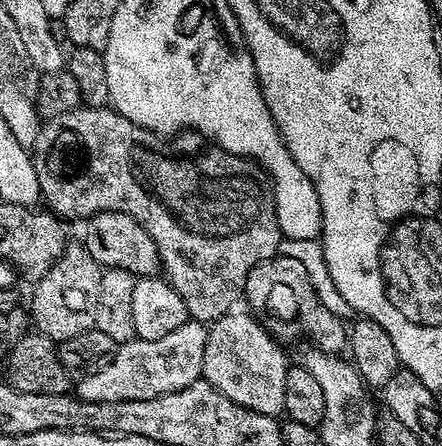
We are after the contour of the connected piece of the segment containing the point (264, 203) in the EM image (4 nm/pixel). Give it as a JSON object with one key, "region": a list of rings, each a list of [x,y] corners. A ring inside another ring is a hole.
{"region":[[[81,105],[79,110],[62,112],[62,116],[54,116],[47,119],[40,127],[40,134],[36,137],[34,147],[34,161],[38,180],[40,181],[40,192],[42,202],[47,209],[61,219],[80,218],[87,220],[92,214],[98,212],[126,212],[126,216],[134,216],[150,232],[154,244],[158,244],[161,263],[166,264],[167,281],[175,285],[178,296],[182,296],[182,304],[186,304],[186,312],[193,322],[211,324],[217,322],[222,315],[229,313],[236,301],[241,301],[246,276],[258,264],[277,257],[280,254],[282,235],[278,228],[278,212],[274,204],[274,192],[272,191],[272,178],[252,158],[244,158],[241,154],[231,154],[222,147],[217,146],[208,138],[195,132],[180,132],[172,137],[164,137],[155,134],[153,130],[142,128],[134,124],[134,120],[126,120],[118,111],[111,108],[93,108]]]}

